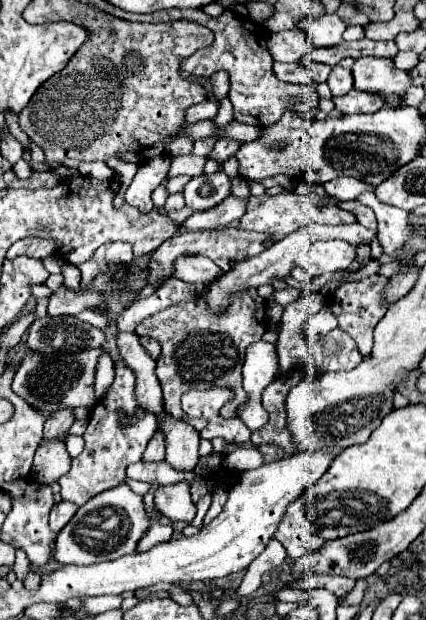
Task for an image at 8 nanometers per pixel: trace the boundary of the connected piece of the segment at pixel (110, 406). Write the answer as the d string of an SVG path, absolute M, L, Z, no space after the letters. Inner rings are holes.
M117 362L113 384L105 392L103 400L97 402L97 406L89 414L91 420L83 434L85 450L77 458L73 458L71 470L63 478L59 478L63 500L83 506L89 498L97 496L99 492L119 486L125 480L125 468L131 462L141 460L147 442L157 430L157 420L151 414L137 408L133 388L135 388L133 372L123 362Z

